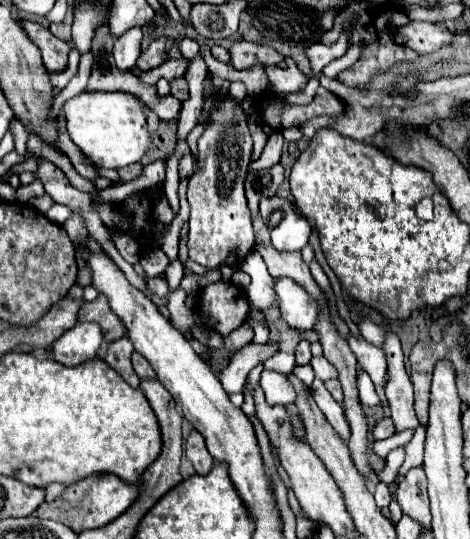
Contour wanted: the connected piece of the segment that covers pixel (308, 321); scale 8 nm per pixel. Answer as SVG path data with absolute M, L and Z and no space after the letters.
M279 278L275 280L275 294L279 298L279 310L281 318L295 330L311 330L319 306L317 302L291 278Z

